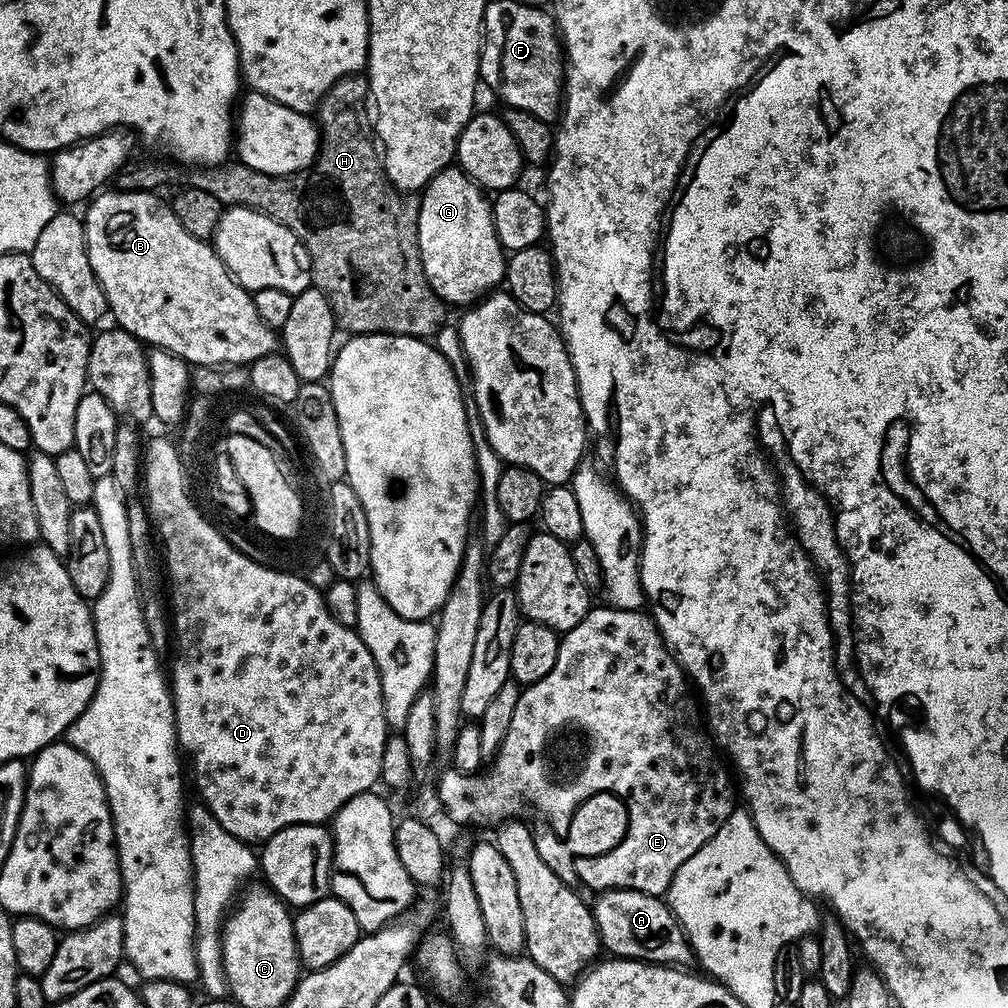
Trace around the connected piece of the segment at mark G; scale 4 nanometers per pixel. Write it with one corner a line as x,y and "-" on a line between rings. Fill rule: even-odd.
458,166
443,168
419,197
418,242
426,278
445,305
471,306
501,287
506,253
498,242
492,200

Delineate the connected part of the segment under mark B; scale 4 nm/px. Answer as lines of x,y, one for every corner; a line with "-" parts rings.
104,190
87,205
88,213
83,213
90,266
94,266
94,274
108,299
111,319
145,345
173,352
192,366
250,366
258,358
277,351
277,333
258,318
252,293
232,277
209,241
186,234
171,207
158,197
156,192

